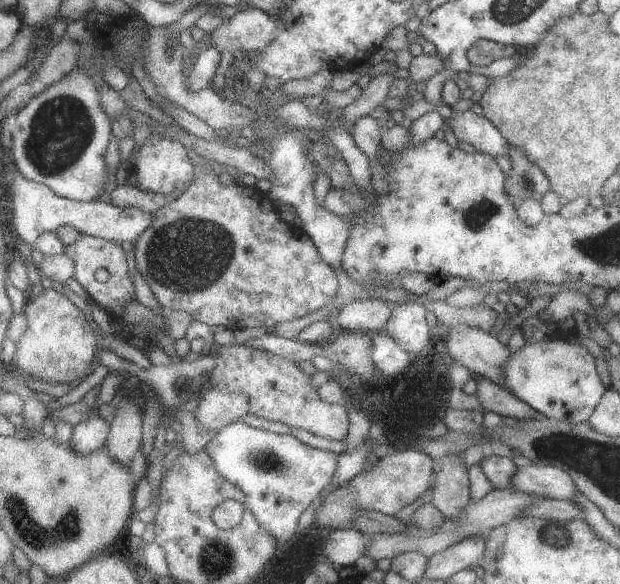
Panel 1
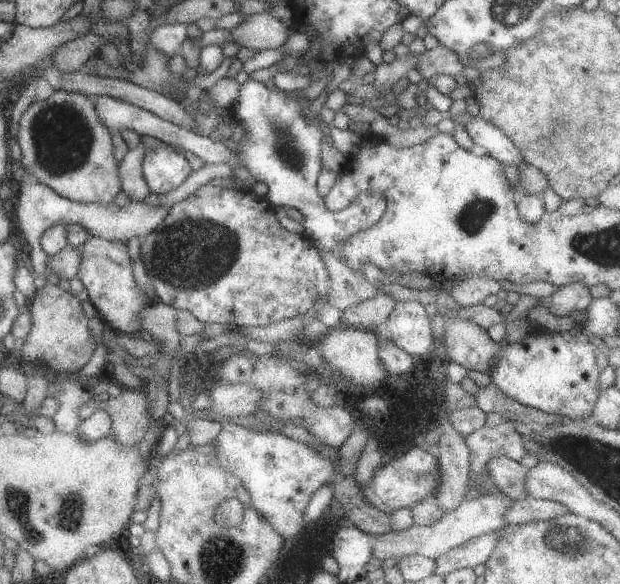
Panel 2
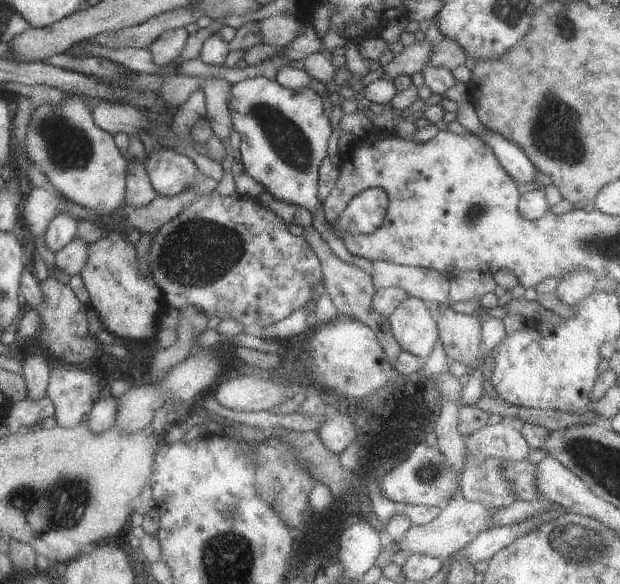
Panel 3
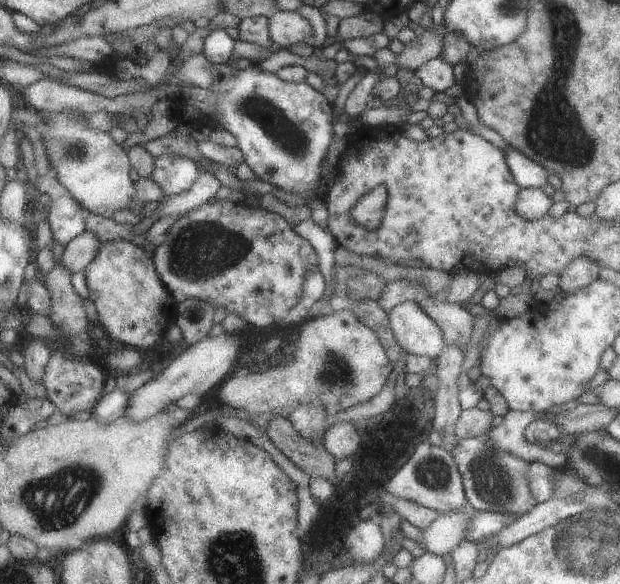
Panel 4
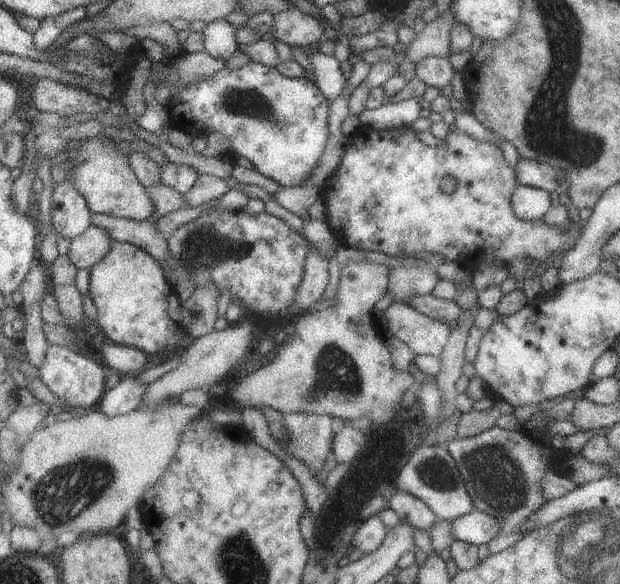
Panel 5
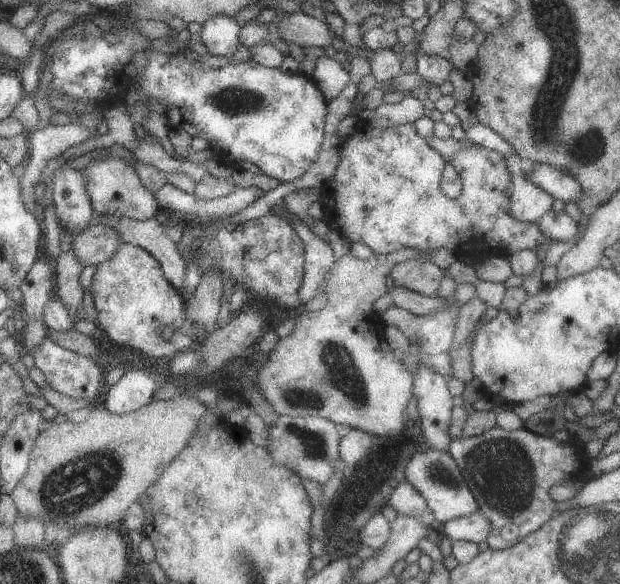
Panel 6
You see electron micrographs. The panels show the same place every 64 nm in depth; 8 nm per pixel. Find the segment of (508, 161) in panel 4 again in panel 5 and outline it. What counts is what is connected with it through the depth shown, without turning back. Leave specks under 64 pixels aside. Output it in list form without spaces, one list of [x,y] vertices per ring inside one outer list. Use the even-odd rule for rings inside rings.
[[[517,159],[514,177],[522,185],[535,187],[545,192],[566,193],[565,180],[559,184],[555,179],[555,168],[543,161]]]

